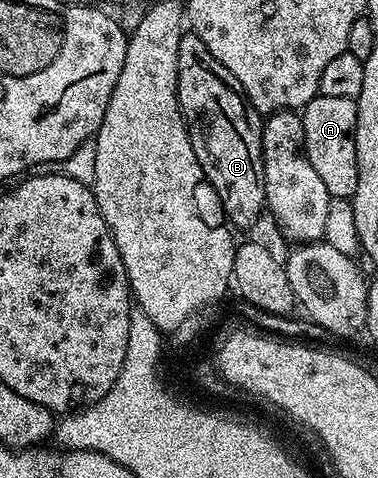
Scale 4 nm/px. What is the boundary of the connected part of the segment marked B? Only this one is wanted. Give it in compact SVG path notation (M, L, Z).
M192 33L182 34L179 41L177 100L204 182L210 183L221 198L221 207L234 228L251 226L261 211L263 215L266 210L261 140L263 117L245 98L237 78L215 61L207 45Z

